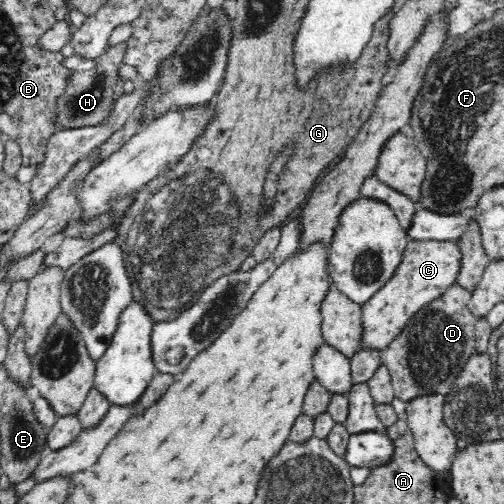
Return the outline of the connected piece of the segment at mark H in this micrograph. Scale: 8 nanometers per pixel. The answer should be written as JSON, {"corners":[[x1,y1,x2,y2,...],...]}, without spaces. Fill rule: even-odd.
{"corners":[[126,41,108,46,96,59,94,69,72,72,66,93,57,99,57,114,52,120,56,130,99,125,108,118,112,113,114,102,118,98,113,90,120,83,118,68,124,62,126,50,128,50]]}

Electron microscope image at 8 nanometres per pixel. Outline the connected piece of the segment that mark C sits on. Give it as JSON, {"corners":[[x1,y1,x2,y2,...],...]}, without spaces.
{"corners":[[410,240,394,276,366,304,362,304,364,336,360,342,361,350,384,351,416,312,446,294,456,283,461,260,462,251,456,240]]}

